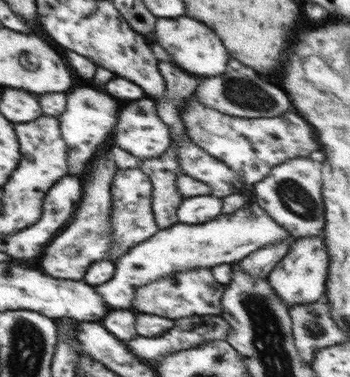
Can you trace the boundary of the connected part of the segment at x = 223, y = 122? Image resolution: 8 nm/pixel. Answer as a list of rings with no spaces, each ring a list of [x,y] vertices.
[[[196,99],[182,109],[182,121],[190,139],[212,157],[223,161],[236,172],[243,183],[254,185],[270,174],[272,168],[287,159],[306,157],[320,149],[314,129],[298,113],[284,113],[282,117],[232,117],[200,105]]]

